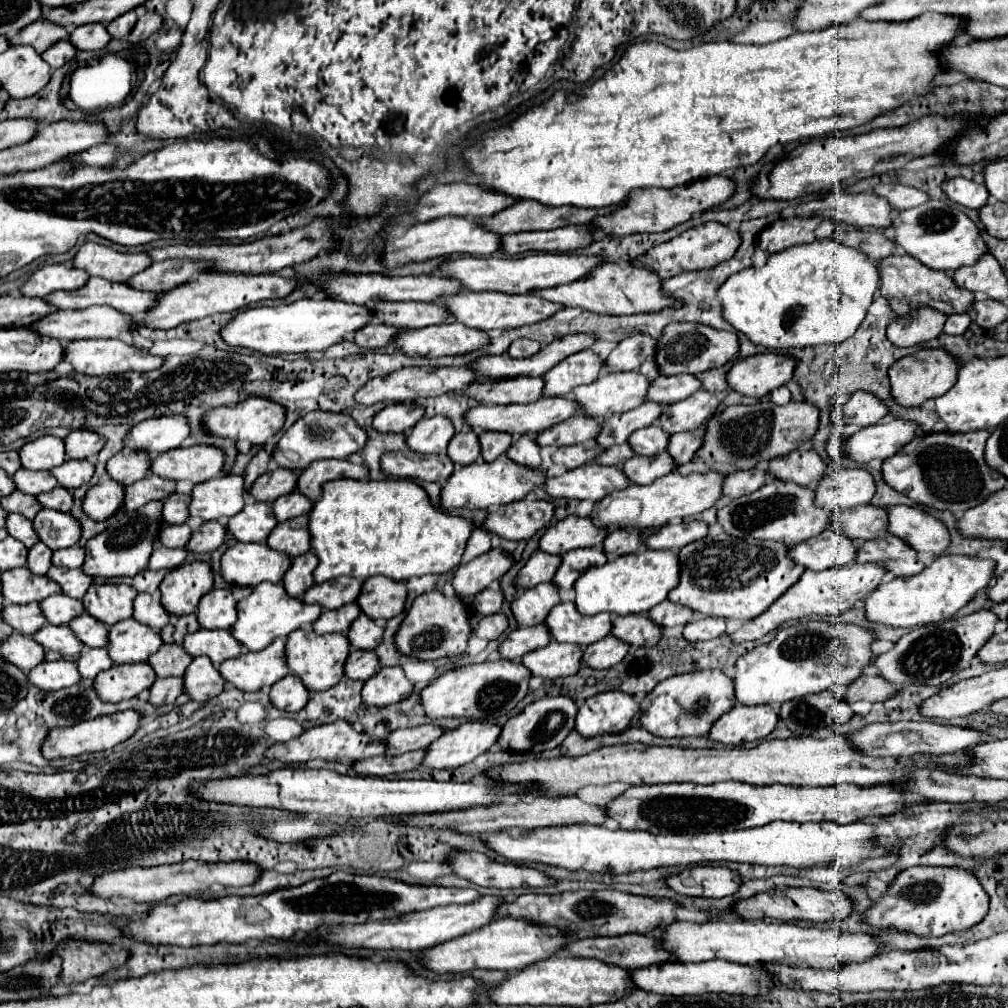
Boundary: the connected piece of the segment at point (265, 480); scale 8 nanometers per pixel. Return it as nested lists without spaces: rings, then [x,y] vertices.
[[[274,469],[256,479],[248,489],[248,495],[262,503],[272,503],[280,495],[288,495],[296,489],[296,473],[290,469]]]

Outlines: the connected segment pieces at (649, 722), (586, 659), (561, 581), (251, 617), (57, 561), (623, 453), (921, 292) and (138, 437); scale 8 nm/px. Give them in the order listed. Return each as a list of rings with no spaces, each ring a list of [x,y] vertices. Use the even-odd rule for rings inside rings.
[[[718,669],[674,675],[644,697],[640,703],[640,725],[658,737],[700,737],[706,735],[712,723],[730,711],[734,703],[732,679]]]
[[[608,635],[606,639],[600,639],[584,649],[582,663],[590,669],[608,669],[608,667],[620,663],[620,659],[624,659],[626,653],[628,653],[628,645],[622,643],[620,639]]]
[[[590,547],[590,549],[580,549],[580,551],[568,551],[562,555],[562,563],[556,569],[554,575],[554,585],[558,589],[572,589],[576,579],[588,569],[596,565],[604,565],[606,555],[600,547]]]
[[[260,583],[258,587],[252,589],[252,593],[248,597],[238,601],[236,609],[238,609],[238,619],[236,619],[234,627],[230,629],[230,633],[248,651],[260,651],[260,649],[268,647],[268,643],[272,643],[276,637],[286,637],[288,633],[292,633],[296,629],[310,627],[322,613],[320,605],[306,605],[300,599],[290,597],[284,591],[282,583]]]
[[[68,547],[68,549],[60,549],[52,555],[52,563],[54,565],[64,565],[68,569],[78,569],[84,563],[84,549],[82,547]]]
[[[624,443],[624,445],[616,445],[616,447],[608,447],[604,451],[600,451],[600,455],[596,455],[596,459],[592,463],[598,463],[598,465],[614,465],[614,467],[620,467],[624,465],[626,459],[634,457],[632,449]]]
[[[894,253],[890,257],[884,257],[876,261],[876,267],[880,273],[880,295],[888,301],[890,309],[898,317],[904,317],[910,313],[910,309],[920,309],[920,307],[932,307],[944,315],[966,313],[974,301],[974,293],[956,287],[954,281],[944,271],[932,271],[906,253],[902,255]]]
[[[182,415],[154,417],[144,423],[136,423],[124,437],[124,447],[150,453],[154,457],[180,447],[188,437],[188,431],[188,421]]]

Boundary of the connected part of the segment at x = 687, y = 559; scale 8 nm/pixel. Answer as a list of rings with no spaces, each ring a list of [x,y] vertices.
[[[726,533],[688,543],[678,551],[680,583],[668,593],[668,601],[708,617],[754,619],[786,593],[804,571],[804,567],[788,559],[786,551],[788,549],[776,541],[736,539]]]

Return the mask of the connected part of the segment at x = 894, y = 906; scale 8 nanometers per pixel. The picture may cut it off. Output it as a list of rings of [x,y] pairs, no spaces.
[[[910,867],[896,875],[888,893],[864,913],[864,919],[882,929],[896,927],[898,931],[908,931],[924,937],[940,937],[952,931],[966,931],[972,925],[980,923],[988,913],[988,901],[988,893],[982,889],[980,881],[972,871],[956,867]]]

